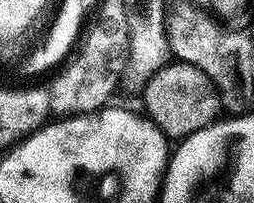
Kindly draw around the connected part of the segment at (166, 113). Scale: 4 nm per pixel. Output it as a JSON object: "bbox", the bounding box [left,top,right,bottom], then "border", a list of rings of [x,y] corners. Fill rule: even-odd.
{"bbox":[142,61,222,141],"border":[[[172,61],[153,74],[142,89],[145,114],[172,141],[182,140],[217,120],[222,103],[217,86],[198,67]]]}

